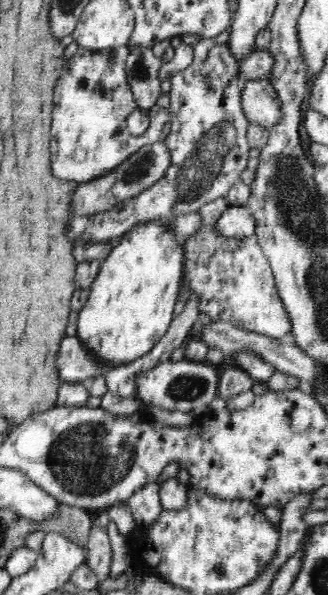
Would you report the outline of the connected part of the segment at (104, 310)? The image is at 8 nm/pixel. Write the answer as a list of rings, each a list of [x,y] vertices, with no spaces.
[[[154,218],[148,221],[143,221],[137,223],[135,226],[131,227],[129,233],[125,232],[122,235],[122,239],[109,253],[103,261],[99,262],[100,269],[98,271],[95,281],[90,285],[89,290],[90,294],[88,295],[88,300],[86,304],[78,311],[77,319],[77,333],[76,336],[79,338],[79,341],[102,363],[108,363],[110,367],[119,367],[125,366],[135,359],[139,359],[142,355],[149,353],[151,348],[167,333],[167,328],[171,325],[173,321],[173,307],[175,301],[179,297],[179,291],[181,287],[181,281],[185,277],[185,250],[181,249],[179,241],[173,239],[173,235],[169,235],[169,231],[163,227],[161,221],[155,221]]]

